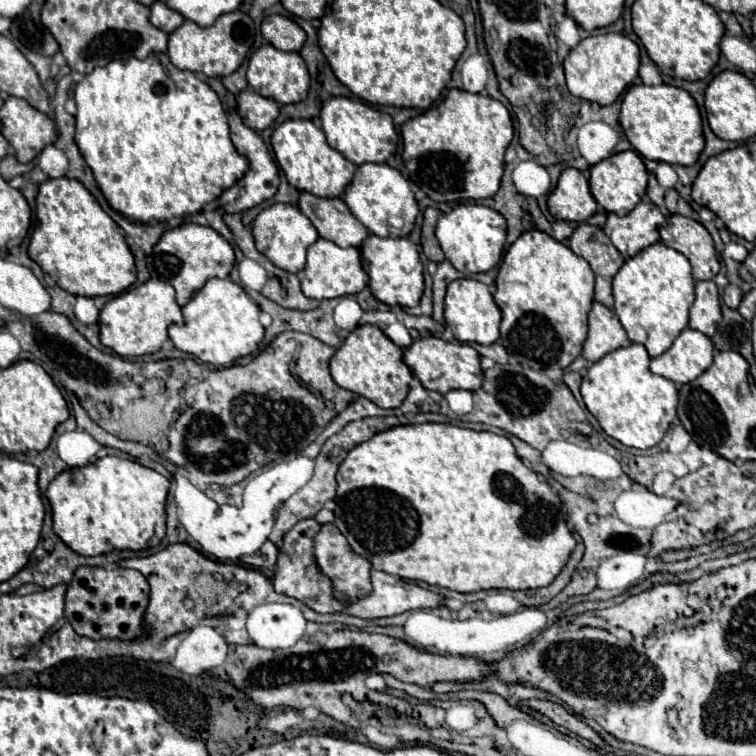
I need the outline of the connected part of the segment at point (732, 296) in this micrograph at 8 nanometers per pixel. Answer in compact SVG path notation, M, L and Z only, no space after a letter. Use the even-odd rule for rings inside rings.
M728 285L728 287L724 289L722 301L724 301L730 309L736 309L738 303L740 303L740 299L742 299L742 291L740 291L736 285Z

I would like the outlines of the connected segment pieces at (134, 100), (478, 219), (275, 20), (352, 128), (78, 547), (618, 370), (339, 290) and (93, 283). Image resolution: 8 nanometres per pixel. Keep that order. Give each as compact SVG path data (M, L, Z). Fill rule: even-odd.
M150 53L144 61L132 57L128 61L112 61L106 67L96 67L90 75L86 75L78 83L78 97L76 97L76 89L74 89L74 101L76 101L76 143L78 143L78 149L80 149L82 157L86 159L86 163L90 165L90 169L96 177L102 193L106 195L110 207L120 211L130 221L136 221L136 223L146 223L150 219L168 221L172 217L184 217L184 215L198 213L202 209L202 205L218 199L222 191L226 191L238 179L242 179L244 171L248 169L248 161L242 155L236 153L236 149L230 141L228 119L226 119L226 113L222 109L222 103L220 103L218 95L204 81L200 81L192 71L176 69L170 63L166 53Z
M460 203L450 213L444 213L438 219L436 237L452 267L456 267L460 273L474 275L492 269L500 261L506 241L506 221L498 211L490 207L476 203Z
M268 15L260 29L262 37L280 51L298 51L306 39L302 27L284 15Z
M330 97L328 101L324 101L320 109L320 119L328 145L340 151L354 165L386 163L388 157L398 147L398 135L394 131L392 117L365 102L348 97ZM388 143L390 143L390 153L388 153Z
M102 457L84 467L64 469L56 475L46 499L52 507L54 533L76 553L92 557L110 549L140 551L156 547L166 535L166 495L170 481L132 459Z
M632 343L592 363L580 385L586 409L598 419L604 433L618 439L622 445L636 449L650 449L662 441L668 425L676 417L678 405L678 389L674 381L654 375L648 365L650 357L646 347Z
M318 239L308 247L306 267L300 277L302 277L300 281L302 293L312 299L334 299L334 297L354 295L368 285L368 275L362 269L362 261L360 261L360 249L358 247L342 249L328 239Z
M68 177L40 183L36 195L36 225L28 255L58 287L72 295L118 295L136 281L134 257L124 241L122 229L80 181Z

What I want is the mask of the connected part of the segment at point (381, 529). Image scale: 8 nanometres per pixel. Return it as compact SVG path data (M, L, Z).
M416 423L416 425L400 425L386 431L376 433L368 441L358 443L348 451L346 459L338 467L336 475L336 509L334 509L334 525L346 537L352 553L364 557L372 563L374 569L402 577L412 581L424 581L428 585L446 587L458 593L474 593L482 589L538 589L552 583L552 579L560 573L560 567L568 561L576 541L566 527L566 517L562 515L562 501L558 495L552 495L552 489L546 481L542 481L532 469L528 469L522 459L516 455L514 445L508 437L488 433L488 431L472 431L466 427L458 427L452 423Z

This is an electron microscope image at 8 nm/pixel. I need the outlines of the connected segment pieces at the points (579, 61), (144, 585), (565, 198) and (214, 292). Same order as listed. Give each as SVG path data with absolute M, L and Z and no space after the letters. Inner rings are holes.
M604 33L582 39L574 49L570 49L564 59L564 73L568 91L574 97L580 97L598 105L612 105L620 93L636 79L640 65L638 45L620 33Z
M78 567L66 591L64 615L78 635L90 639L136 639L142 637L142 615L148 607L148 581L140 571L114 567Z
M564 169L556 187L548 195L548 211L558 221L582 223L596 213L596 201L588 189L588 179L578 169Z
M208 279L206 285L182 307L184 323L172 323L168 337L176 349L198 357L216 367L228 367L232 361L254 353L264 337L264 327L258 321L260 309L244 293L240 285L230 279Z

